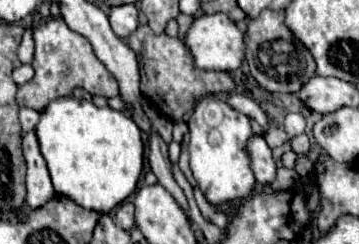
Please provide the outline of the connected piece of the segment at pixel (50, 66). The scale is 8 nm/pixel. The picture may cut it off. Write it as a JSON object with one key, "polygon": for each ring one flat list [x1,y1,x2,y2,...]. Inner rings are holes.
{"polygon":[[63,17,45,19,35,27,33,37,35,37,35,55,31,65,35,69,35,77,29,83,21,85,17,91,17,103,21,107,31,107,35,111,41,111,55,97,71,95,75,87,83,87,91,95,101,95,107,99,119,95,115,77,111,77,105,65,95,57,91,43,83,35,69,29]]}

